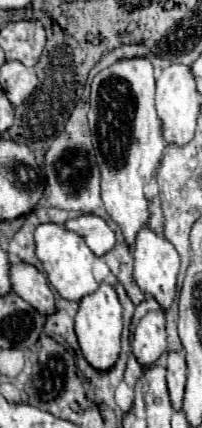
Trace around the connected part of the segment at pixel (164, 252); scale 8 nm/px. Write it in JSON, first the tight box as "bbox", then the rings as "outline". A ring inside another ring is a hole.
{"bbox":[133,227,179,309],"outline":[[[143,227],[137,237],[135,237],[135,245],[133,245],[133,257],[135,257],[135,269],[133,269],[133,277],[137,281],[137,285],[141,287],[141,291],[147,297],[155,297],[159,301],[159,305],[163,309],[167,309],[173,299],[175,299],[175,291],[177,291],[177,273],[179,273],[179,253],[175,251],[173,243],[167,241],[165,237],[157,235],[151,227]]]}

